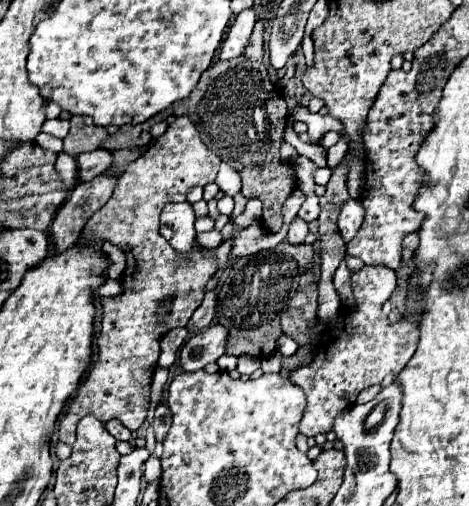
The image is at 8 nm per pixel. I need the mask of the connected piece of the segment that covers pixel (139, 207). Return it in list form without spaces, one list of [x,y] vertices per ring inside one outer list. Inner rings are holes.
[[[176,117],[166,133],[154,139],[146,153],[128,165],[114,187],[110,201],[96,211],[84,231],[82,239],[110,241],[126,255],[126,269],[122,273],[122,291],[116,297],[102,297],[102,329],[98,333],[98,359],[90,375],[78,387],[64,419],[58,427],[58,439],[74,445],[76,425],[86,415],[96,415],[102,423],[110,419],[122,421],[128,429],[140,429],[150,409],[150,385],[160,355],[162,337],[176,329],[186,327],[192,313],[204,299],[204,289],[216,273],[214,249],[194,247],[188,255],[178,255],[170,243],[160,235],[160,211],[166,203],[186,201],[186,193],[194,185],[208,185],[216,179],[220,157],[212,153],[200,139],[194,123],[188,117]],[[170,299],[168,319],[164,331],[156,323],[158,305]]]

